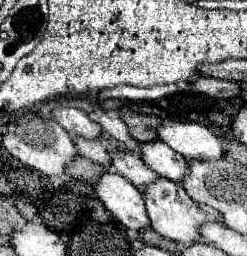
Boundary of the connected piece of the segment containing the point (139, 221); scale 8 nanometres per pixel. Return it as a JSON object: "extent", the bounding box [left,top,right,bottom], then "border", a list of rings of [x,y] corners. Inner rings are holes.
{"extent":[95,173,149,233],"border":[[[103,173],[95,181],[95,195],[105,209],[129,231],[139,233],[149,227],[147,211],[143,209],[143,197],[139,197],[139,189],[125,177],[117,173]]]}

